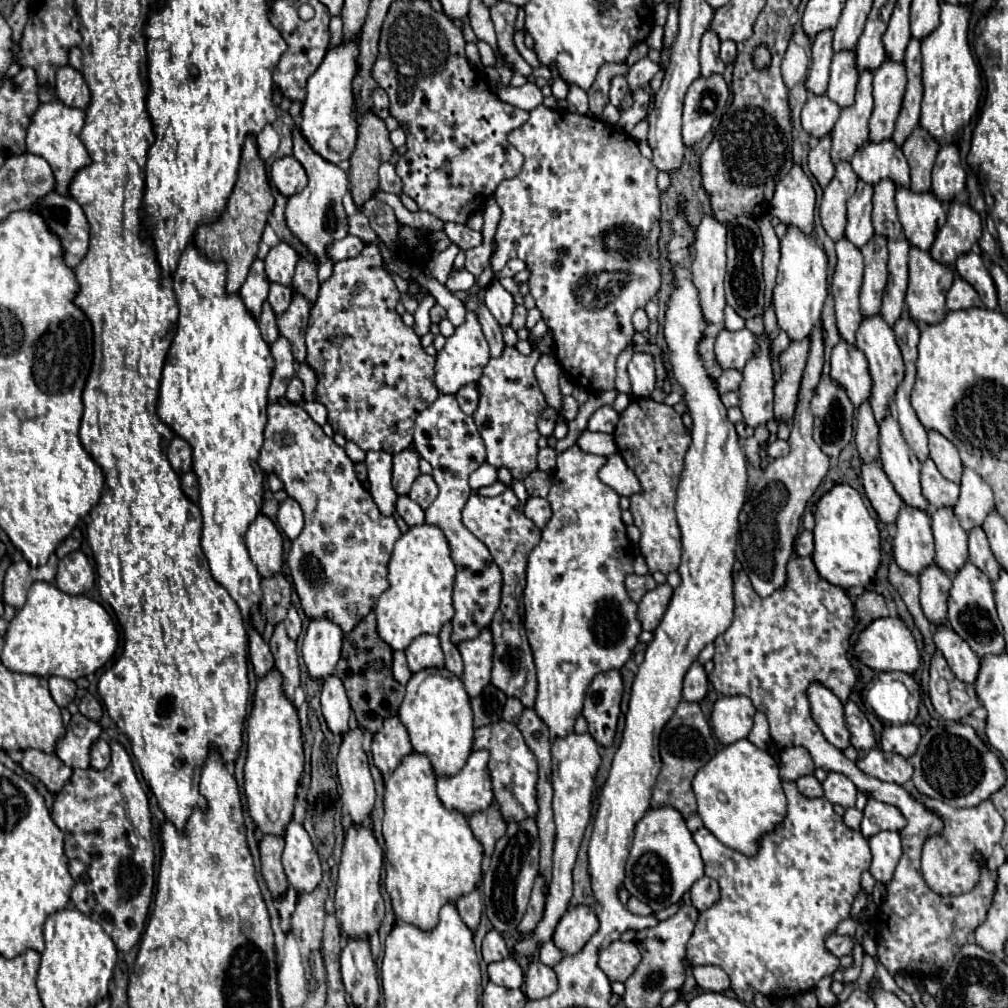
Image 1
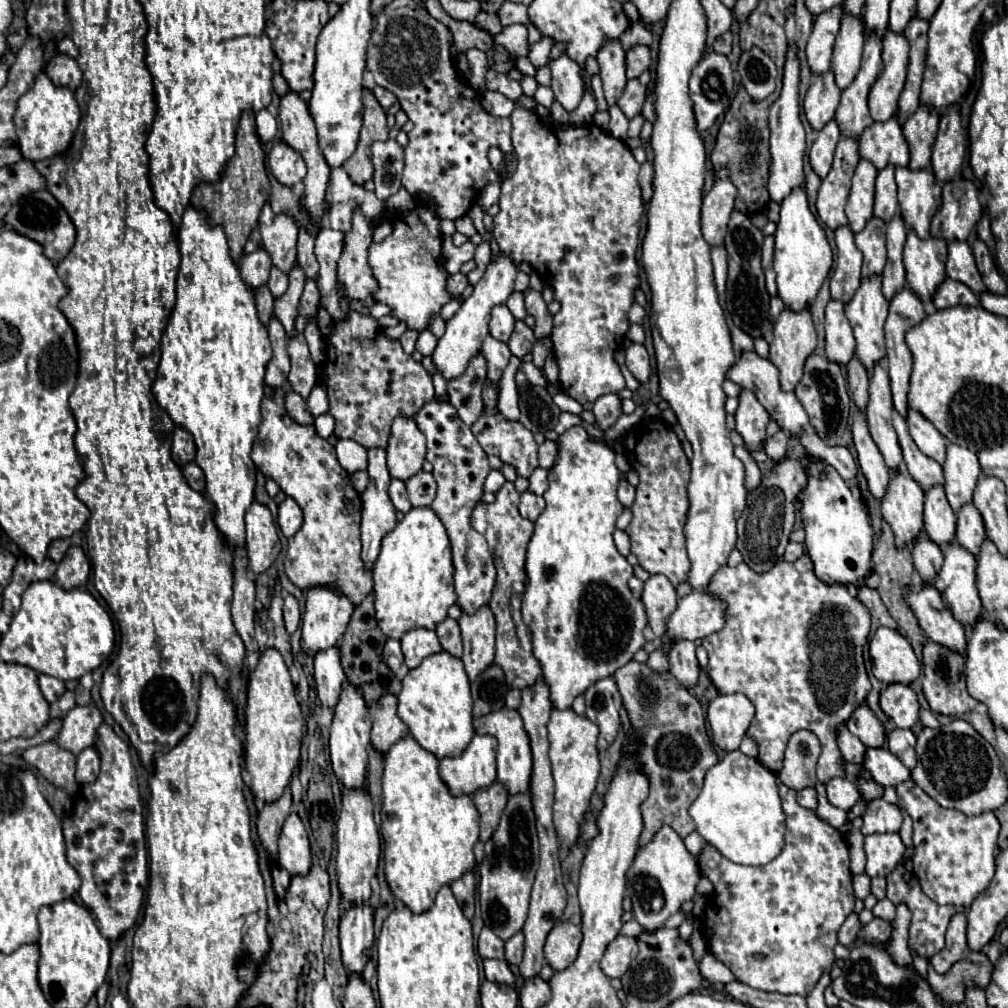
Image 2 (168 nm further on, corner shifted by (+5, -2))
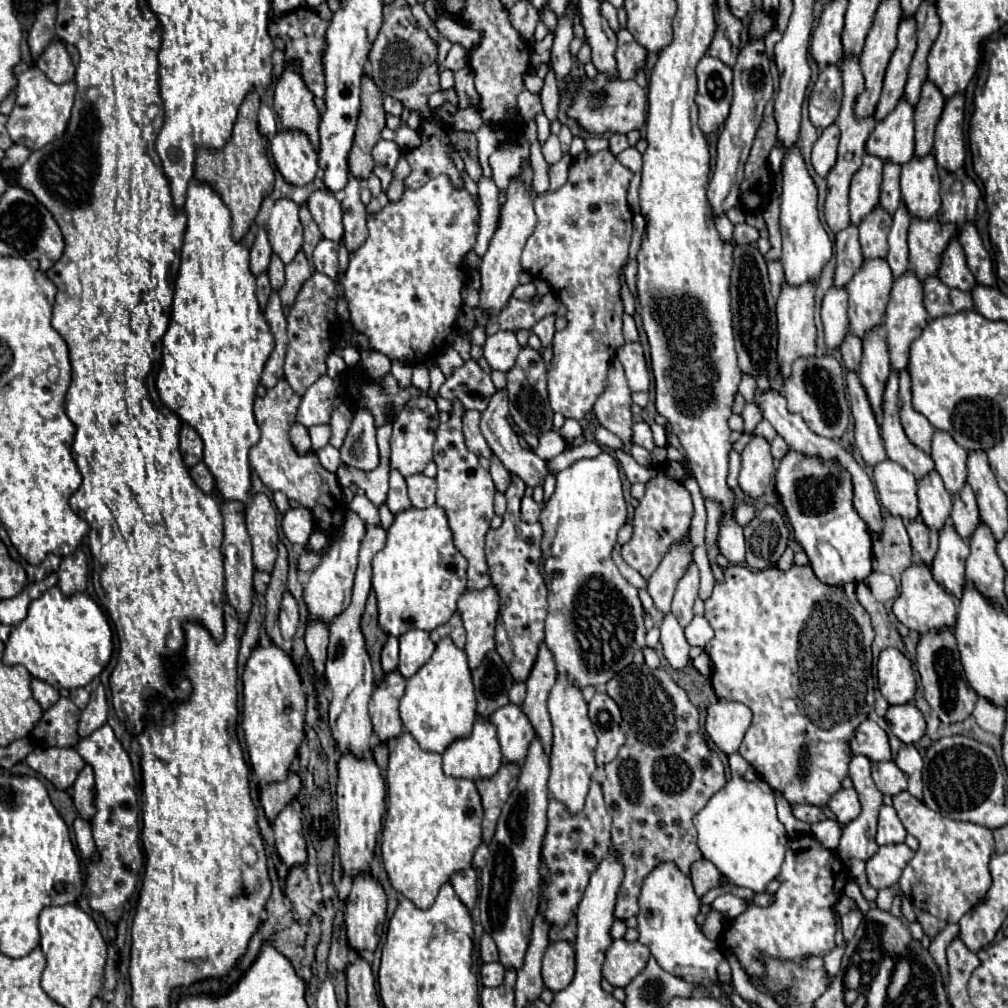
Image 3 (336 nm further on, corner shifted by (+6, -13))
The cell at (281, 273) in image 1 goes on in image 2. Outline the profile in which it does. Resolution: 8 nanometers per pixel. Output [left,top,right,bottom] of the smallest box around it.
[260,213,298,271]

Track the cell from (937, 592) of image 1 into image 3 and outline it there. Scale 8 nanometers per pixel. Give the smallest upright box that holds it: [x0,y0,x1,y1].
[905,520,937,566]

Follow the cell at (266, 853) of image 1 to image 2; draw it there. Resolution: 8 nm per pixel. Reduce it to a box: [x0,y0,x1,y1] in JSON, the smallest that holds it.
[256,787,292,859]

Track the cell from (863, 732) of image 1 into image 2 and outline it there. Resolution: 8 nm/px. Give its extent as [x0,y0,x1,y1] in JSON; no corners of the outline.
[846,705,886,747]

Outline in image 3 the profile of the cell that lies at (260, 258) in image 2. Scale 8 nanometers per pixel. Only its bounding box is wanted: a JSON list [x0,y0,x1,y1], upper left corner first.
[249,230,273,276]

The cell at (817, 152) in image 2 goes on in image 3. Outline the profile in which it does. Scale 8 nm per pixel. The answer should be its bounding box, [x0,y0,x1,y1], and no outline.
[811,124,839,178]

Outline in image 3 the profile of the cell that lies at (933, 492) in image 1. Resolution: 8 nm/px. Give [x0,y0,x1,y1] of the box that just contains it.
[881,372,935,480]

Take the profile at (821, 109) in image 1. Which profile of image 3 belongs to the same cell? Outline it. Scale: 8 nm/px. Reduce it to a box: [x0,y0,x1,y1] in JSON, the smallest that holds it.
[809,66,841,128]

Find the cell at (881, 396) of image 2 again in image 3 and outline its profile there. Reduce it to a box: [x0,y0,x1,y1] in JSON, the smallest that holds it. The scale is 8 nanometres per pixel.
[859,328,891,422]

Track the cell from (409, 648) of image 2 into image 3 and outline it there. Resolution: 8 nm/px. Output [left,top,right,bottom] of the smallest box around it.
[399,630,435,678]

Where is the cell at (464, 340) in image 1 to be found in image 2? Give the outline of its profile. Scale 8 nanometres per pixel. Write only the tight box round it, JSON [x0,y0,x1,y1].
[432,253,518,381]

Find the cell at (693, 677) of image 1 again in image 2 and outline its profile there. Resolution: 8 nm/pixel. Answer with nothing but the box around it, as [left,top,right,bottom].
[668,641,698,687]

